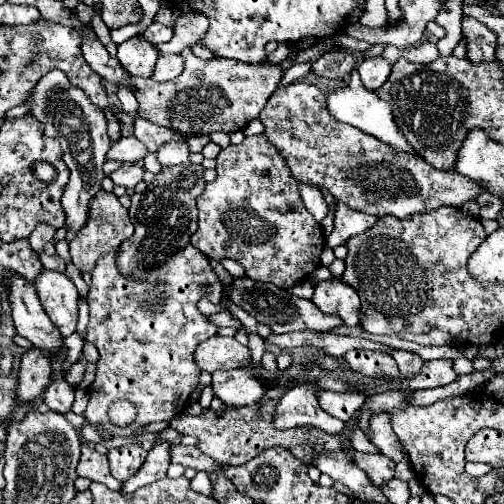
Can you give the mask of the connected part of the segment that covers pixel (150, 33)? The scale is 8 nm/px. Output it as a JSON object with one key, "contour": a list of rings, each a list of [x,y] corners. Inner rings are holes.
{"contour":[[[153,21],[153,23],[145,29],[145,33],[143,33],[143,35],[145,35],[145,39],[147,39],[147,41],[151,41],[151,43],[156,46],[159,43],[170,41],[174,35],[174,30],[163,24],[158,24],[157,21]]]}

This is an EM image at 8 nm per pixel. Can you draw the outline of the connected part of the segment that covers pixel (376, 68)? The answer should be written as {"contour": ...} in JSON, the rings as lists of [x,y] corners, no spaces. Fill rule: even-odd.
{"contour":[[[367,57],[359,67],[357,67],[359,75],[361,75],[361,83],[369,89],[369,91],[375,91],[379,89],[389,73],[391,73],[391,63],[385,59],[385,57]]]}

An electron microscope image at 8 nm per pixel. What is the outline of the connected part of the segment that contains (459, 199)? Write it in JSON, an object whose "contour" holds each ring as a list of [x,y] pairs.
{"contour":[[[291,83],[291,85],[279,87],[269,97],[259,119],[265,125],[265,135],[267,135],[269,143],[275,145],[279,149],[279,153],[287,159],[287,165],[297,181],[311,183],[317,187],[327,187],[335,199],[343,201],[351,209],[357,209],[357,211],[363,211],[363,213],[369,213],[375,217],[397,215],[395,199],[399,195],[417,195],[421,199],[419,211],[427,211],[427,209],[431,211],[441,205],[459,207],[467,201],[477,199],[479,193],[487,191],[487,189],[483,189],[483,185],[475,185],[475,181],[469,181],[469,177],[449,173],[449,171],[439,171],[439,169],[427,165],[427,161],[417,155],[399,155],[395,149],[391,149],[389,145],[383,145],[375,137],[361,133],[359,129],[355,129],[347,123],[335,121],[335,117],[331,117],[329,109],[327,109],[325,95],[315,85],[309,85],[309,83]]]}

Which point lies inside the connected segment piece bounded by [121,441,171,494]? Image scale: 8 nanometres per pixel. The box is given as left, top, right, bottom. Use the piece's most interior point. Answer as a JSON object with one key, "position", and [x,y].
{"position":[155,468]}

